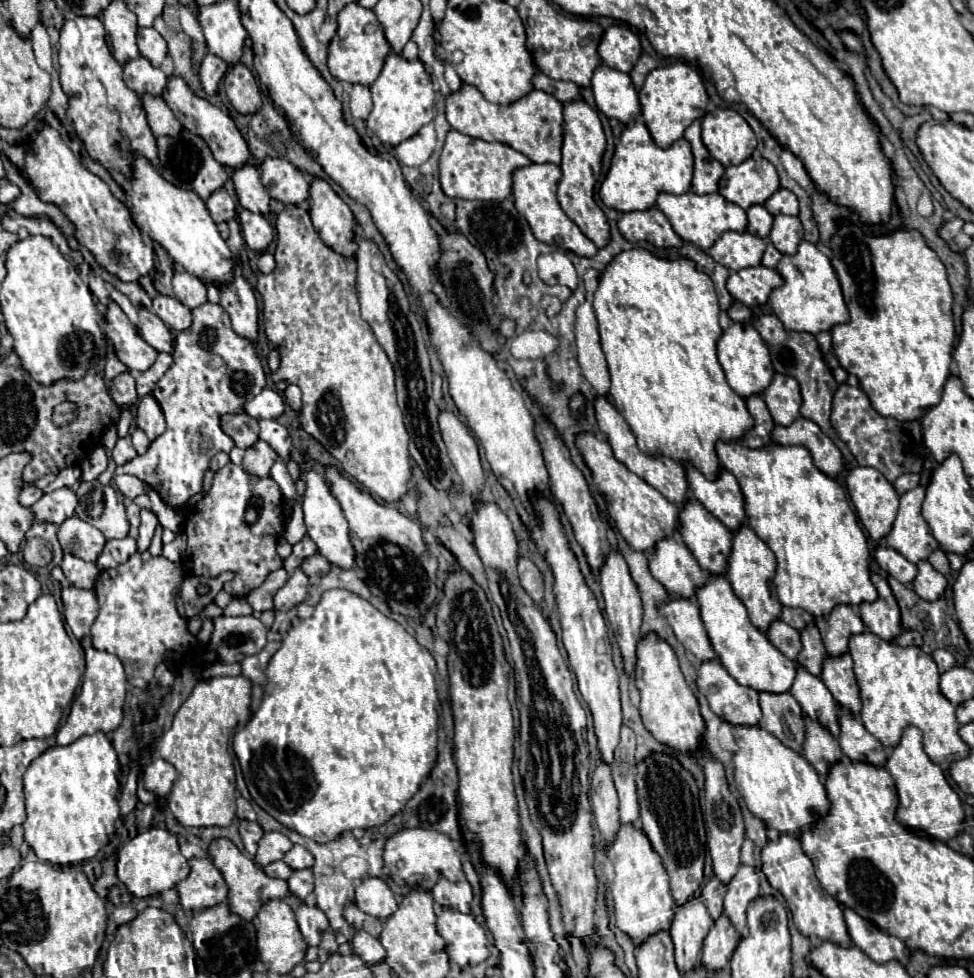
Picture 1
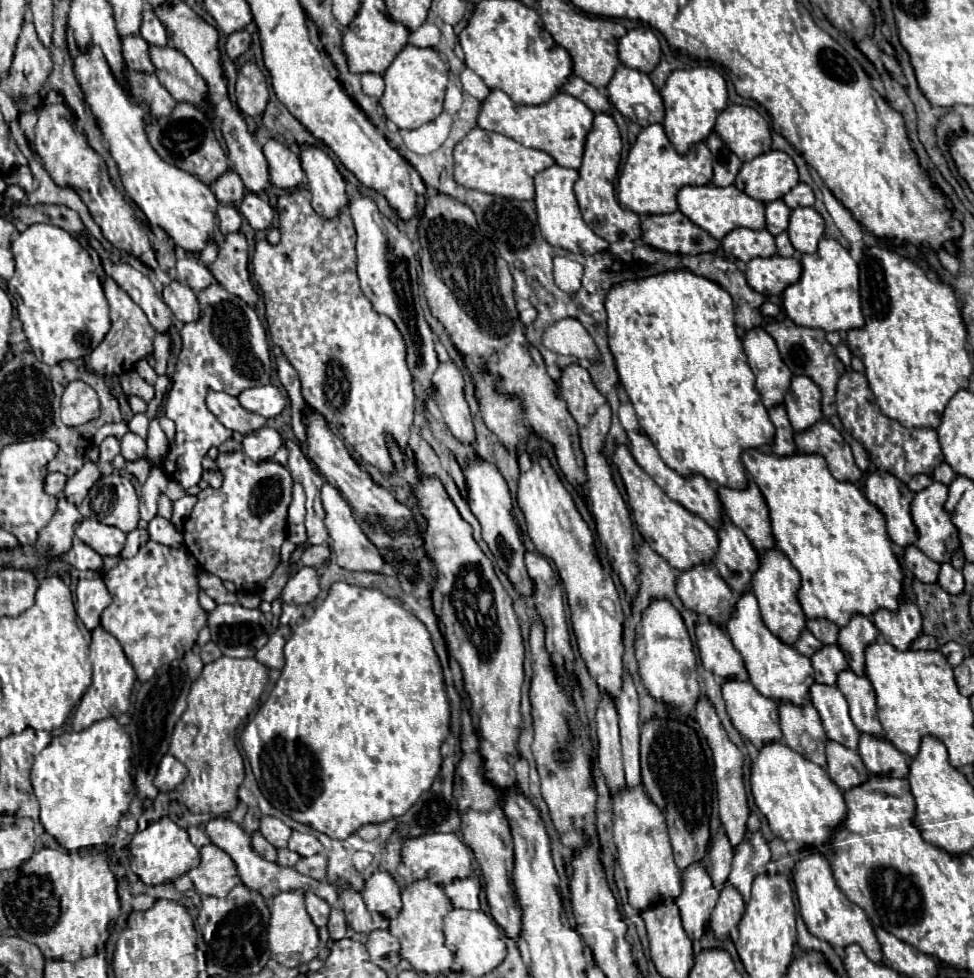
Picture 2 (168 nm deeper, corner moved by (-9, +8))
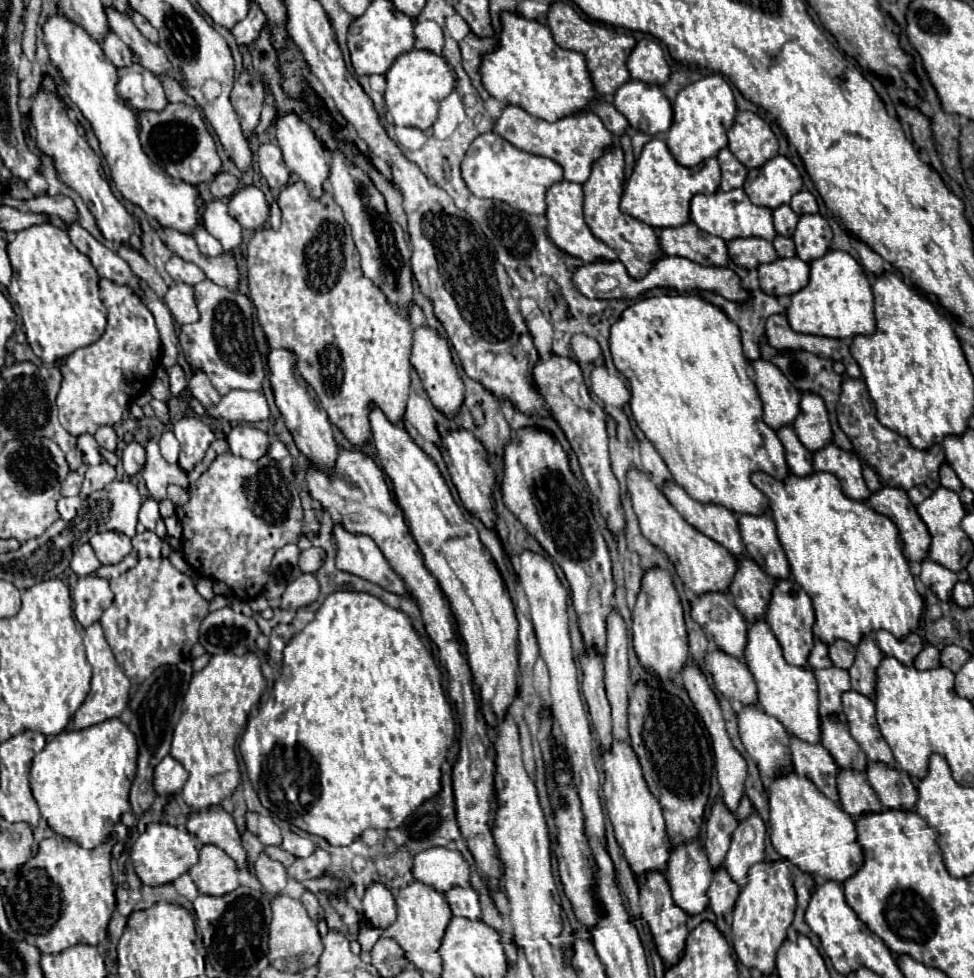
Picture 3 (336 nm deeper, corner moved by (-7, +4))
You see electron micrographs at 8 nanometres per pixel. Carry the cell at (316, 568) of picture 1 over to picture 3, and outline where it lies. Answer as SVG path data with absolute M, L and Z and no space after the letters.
M311 546L311 548L307 548L307 550L301 552L301 556L299 556L299 568L303 572L315 574L319 570L319 566L323 564L323 558L325 558L325 550L317 548L317 546Z

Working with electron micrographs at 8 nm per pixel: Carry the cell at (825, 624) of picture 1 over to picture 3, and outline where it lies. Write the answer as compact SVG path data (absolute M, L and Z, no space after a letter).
M863 638L857 646L855 664L849 668L851 688L867 698L875 696L875 670L883 660L883 652L875 646L871 638Z

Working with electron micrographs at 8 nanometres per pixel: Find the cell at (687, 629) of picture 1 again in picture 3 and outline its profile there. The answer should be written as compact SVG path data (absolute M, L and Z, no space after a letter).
M721 650L707 654L707 670L713 676L715 688L731 700L741 702L743 706L757 704L757 686L753 674L747 670L743 660L737 660Z

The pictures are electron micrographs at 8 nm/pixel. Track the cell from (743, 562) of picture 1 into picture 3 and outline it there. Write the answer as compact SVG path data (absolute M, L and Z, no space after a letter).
M777 580L765 620L771 626L771 632L777 636L777 640L783 648L785 660L793 666L807 668L807 654L811 654L811 646L813 646L811 628L815 622L813 604L811 604L811 598L807 596L807 592L793 580Z

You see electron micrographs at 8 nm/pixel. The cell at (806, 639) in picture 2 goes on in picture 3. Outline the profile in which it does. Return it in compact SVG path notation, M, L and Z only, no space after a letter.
M815 640L815 648L813 648L811 656L809 656L809 668L817 670L817 668L831 668L831 666L833 666L833 662L829 658L827 646L823 646L823 642Z

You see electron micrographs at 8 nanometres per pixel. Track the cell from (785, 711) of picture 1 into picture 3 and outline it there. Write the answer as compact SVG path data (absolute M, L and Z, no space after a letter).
M791 736L791 754L793 754L795 772L809 778L827 798L839 802L839 794L837 794L839 766L831 758L831 754L821 744L813 746L793 736Z

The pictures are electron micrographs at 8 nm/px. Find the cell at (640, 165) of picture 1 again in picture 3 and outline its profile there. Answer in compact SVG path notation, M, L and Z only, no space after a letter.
M653 138L649 144L645 144L631 178L627 180L623 198L621 198L621 212L629 214L631 218L649 224L657 230L671 228L671 226L683 226L691 222L689 218L689 204L695 194L713 194L717 192L721 182L721 170L717 164L717 158L707 158L701 164L693 168L679 166L671 152L667 150L665 142L659 138Z

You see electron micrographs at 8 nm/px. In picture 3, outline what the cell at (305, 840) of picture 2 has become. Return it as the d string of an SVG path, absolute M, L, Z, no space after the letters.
M285 832L283 834L281 848L287 850L287 852L291 852L297 858L305 858L305 856L311 856L313 854L315 844L309 838L303 838L303 836L295 834L295 832Z

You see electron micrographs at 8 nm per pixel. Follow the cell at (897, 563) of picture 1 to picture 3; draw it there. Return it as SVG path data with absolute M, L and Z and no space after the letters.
M925 560L921 566L923 566L921 576L919 576L921 582L925 586L929 586L937 594L939 600L951 602L951 590L957 582L957 574L937 562L931 562L931 560Z

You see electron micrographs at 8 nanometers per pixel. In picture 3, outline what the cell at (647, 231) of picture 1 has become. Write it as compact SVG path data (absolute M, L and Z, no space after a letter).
M693 222L679 228L663 228L659 232L661 248L667 256L681 256L701 266L727 266L727 242L699 230Z

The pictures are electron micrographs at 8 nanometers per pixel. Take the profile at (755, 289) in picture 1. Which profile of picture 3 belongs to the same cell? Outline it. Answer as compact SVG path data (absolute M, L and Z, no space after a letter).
M777 258L771 264L759 266L761 290L771 296L795 294L809 282L809 264L801 258Z

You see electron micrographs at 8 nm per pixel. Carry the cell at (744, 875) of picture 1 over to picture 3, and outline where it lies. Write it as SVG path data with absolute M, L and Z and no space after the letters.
M757 814L747 816L735 828L731 848L725 856L723 866L739 886L745 886L747 870L765 858L763 840L765 840L765 824Z

